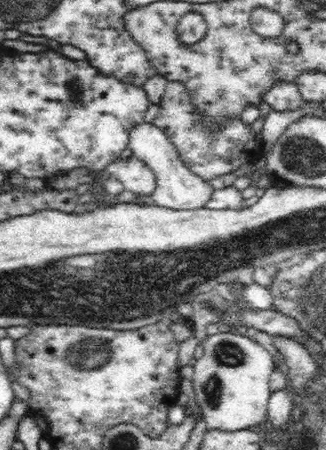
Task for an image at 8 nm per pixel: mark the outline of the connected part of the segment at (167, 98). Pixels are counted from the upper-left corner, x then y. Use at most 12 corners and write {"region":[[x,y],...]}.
{"region":[[166,82],[151,122],[204,182],[265,151],[238,119],[206,131],[188,88]]}

